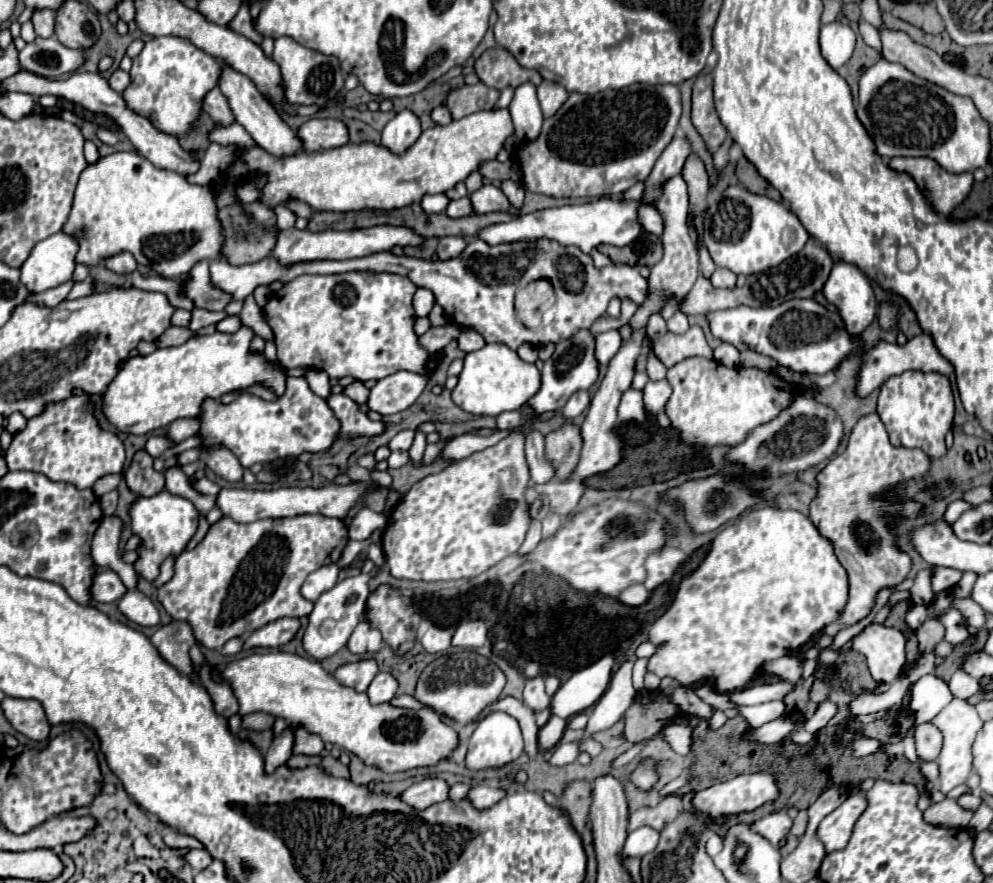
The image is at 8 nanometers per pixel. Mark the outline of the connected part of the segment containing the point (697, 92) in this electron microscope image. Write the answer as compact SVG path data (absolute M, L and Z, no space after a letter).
M699 75L693 85L693 113L691 113L693 125L703 137L707 151L715 153L719 145L727 137L727 129L717 117L715 105L713 105L713 79L711 75Z

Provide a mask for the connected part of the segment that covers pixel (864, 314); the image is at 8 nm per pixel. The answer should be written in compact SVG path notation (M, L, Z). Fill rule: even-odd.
M833 263L833 271L825 281L823 295L839 309L839 315L843 317L851 335L861 335L875 319L877 301L873 289L865 273L853 263Z

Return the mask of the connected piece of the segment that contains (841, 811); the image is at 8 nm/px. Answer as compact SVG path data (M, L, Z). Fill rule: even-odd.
M863 795L847 797L837 809L825 815L817 827L817 837L823 841L827 853L839 851L851 839L851 831L859 815L865 811L867 799Z

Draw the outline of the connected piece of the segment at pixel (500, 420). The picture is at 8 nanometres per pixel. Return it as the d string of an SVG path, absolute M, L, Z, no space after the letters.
M505 411L505 413L497 415L495 421L497 421L499 429L511 429L511 427L521 425L523 417L521 417L521 411Z

